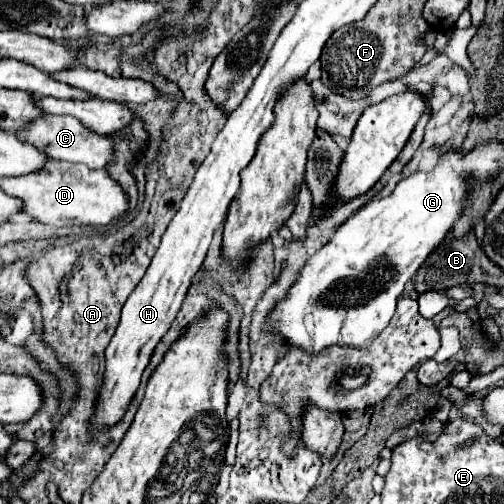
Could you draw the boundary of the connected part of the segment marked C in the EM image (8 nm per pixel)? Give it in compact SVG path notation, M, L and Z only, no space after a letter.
M45 114L43 118L37 118L31 122L29 128L17 130L17 136L37 148L45 148L45 154L55 160L67 160L67 162L81 162L87 164L93 170L109 168L115 162L115 142L109 136L101 136L93 132L91 128L85 128L77 118L73 116L55 116Z

